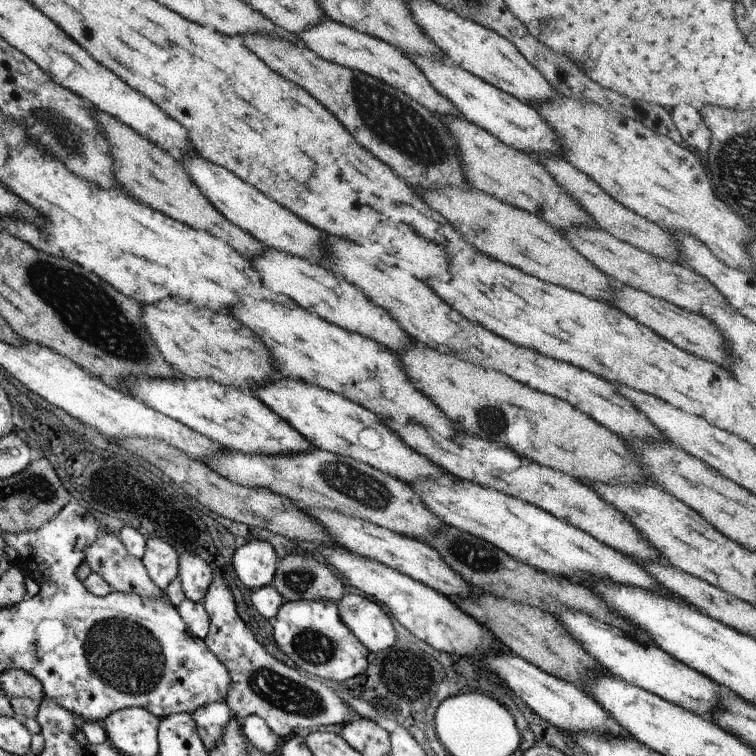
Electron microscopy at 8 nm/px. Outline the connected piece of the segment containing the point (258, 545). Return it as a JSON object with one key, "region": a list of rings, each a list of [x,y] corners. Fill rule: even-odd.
{"region":[[[250,540],[234,554],[234,570],[240,580],[256,591],[272,585],[278,574],[278,556],[272,544]]]}

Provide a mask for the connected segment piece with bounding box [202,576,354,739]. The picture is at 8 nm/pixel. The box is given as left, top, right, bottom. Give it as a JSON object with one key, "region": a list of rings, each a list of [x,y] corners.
{"region":[[[216,576],[204,596],[203,606],[209,616],[210,627],[209,634],[206,636],[205,642],[207,648],[215,654],[216,658],[226,666],[227,671],[231,674],[231,684],[228,686],[228,694],[226,694],[225,701],[231,713],[239,720],[246,718],[246,716],[260,716],[267,724],[276,732],[276,736],[287,739],[298,728],[316,728],[321,729],[323,726],[333,727],[335,724],[348,724],[354,722],[351,710],[354,711],[348,703],[344,701],[343,694],[328,688],[325,684],[305,678],[304,674],[300,674],[299,669],[290,668],[286,664],[272,658],[256,640],[254,634],[250,632],[250,628],[242,622],[242,618],[236,612],[236,604],[232,598],[230,588],[226,586],[222,576]]]}

